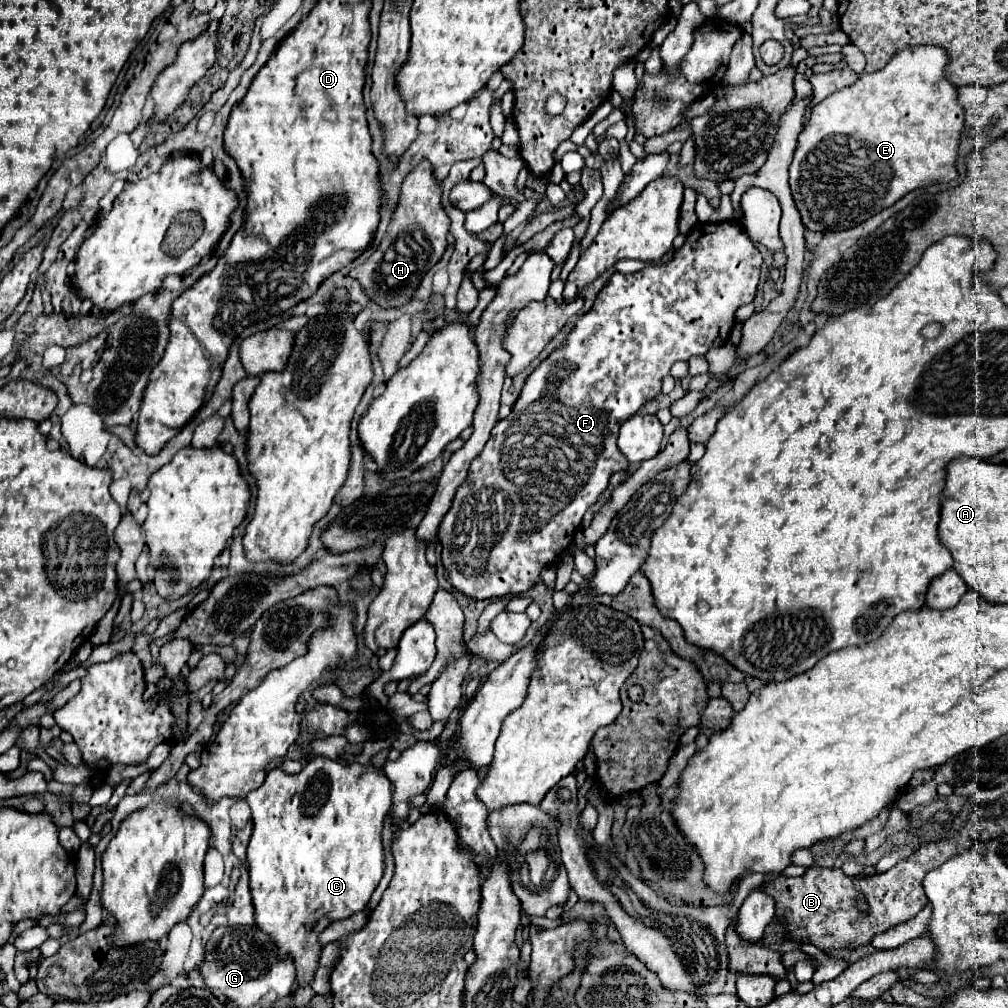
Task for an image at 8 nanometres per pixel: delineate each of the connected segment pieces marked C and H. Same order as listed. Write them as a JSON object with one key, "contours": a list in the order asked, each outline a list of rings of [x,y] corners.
{"contours":[[[[315,757],[305,763],[299,775],[289,775],[281,769],[269,771],[261,789],[255,789],[249,797],[245,797],[253,811],[253,835],[247,849],[247,869],[255,925],[269,935],[279,959],[293,959],[297,967],[295,983],[299,987],[313,983],[323,951],[319,935],[309,933],[309,929],[321,917],[341,921],[349,919],[357,911],[363,911],[383,877],[381,829],[389,811],[391,793],[391,781],[383,775],[383,771],[377,771],[371,765],[343,765],[327,757]]],[[[423,161],[405,177],[397,209],[391,217],[381,245],[363,265],[353,269],[349,275],[359,281],[361,289],[381,309],[403,307],[415,295],[425,273],[443,257],[447,249],[447,233],[449,217],[441,207],[441,189],[439,183],[433,179],[429,161]]]]}

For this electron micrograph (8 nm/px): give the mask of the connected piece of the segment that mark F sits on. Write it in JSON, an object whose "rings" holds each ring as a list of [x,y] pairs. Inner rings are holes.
{"rings":[[[721,221],[721,223],[697,223],[693,227],[693,231],[689,233],[689,237],[685,239],[683,247],[675,251],[673,261],[653,267],[647,265],[645,269],[637,271],[637,273],[615,273],[611,277],[611,281],[601,289],[599,297],[595,299],[593,307],[589,313],[585,313],[583,317],[577,319],[575,329],[569,333],[565,345],[561,345],[559,349],[555,349],[525,381],[523,391],[513,407],[513,411],[509,413],[507,419],[501,419],[491,433],[491,439],[487,441],[485,449],[481,451],[479,457],[475,457],[471,461],[469,467],[469,475],[465,479],[465,483],[457,489],[457,495],[453,499],[453,507],[449,509],[449,513],[445,515],[445,519],[441,521],[441,529],[439,529],[439,541],[443,539],[443,565],[447,571],[447,581],[461,593],[473,597],[473,599],[493,599],[493,597],[505,597],[505,595],[519,595],[525,593],[533,583],[539,583],[539,573],[551,565],[553,561],[559,559],[559,555],[569,547],[573,533],[577,531],[577,527],[581,525],[581,519],[585,515],[585,511],[597,501],[597,497],[605,491],[609,477],[617,471],[627,469],[629,461],[625,459],[625,455],[617,449],[617,435],[619,435],[619,427],[623,425],[623,421],[627,421],[629,417],[633,417],[649,399],[659,395],[661,389],[661,379],[663,375],[669,373],[671,365],[675,361],[689,361],[693,355],[705,355],[711,347],[719,347],[725,341],[729,341],[729,333],[731,327],[735,323],[735,311],[745,305],[751,303],[757,291],[757,283],[759,283],[759,269],[761,269],[761,253],[759,249],[753,245],[753,241],[745,235],[745,231],[741,229],[741,225],[737,221]],[[523,517],[531,519],[531,527],[525,527]]]}

